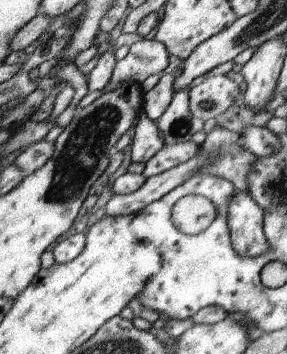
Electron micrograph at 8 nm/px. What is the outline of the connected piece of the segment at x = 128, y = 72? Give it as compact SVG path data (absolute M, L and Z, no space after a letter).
M141 39L129 46L127 55L117 60L110 78L110 86L122 82L141 84L147 77L163 71L169 55L165 46L155 39Z

